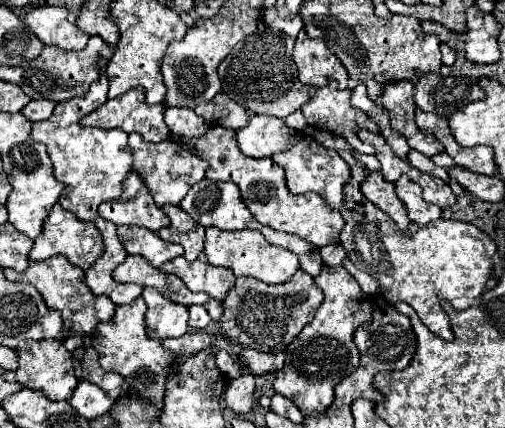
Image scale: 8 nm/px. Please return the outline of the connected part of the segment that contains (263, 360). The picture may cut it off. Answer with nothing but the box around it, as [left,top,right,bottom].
[241,349,285,375]

